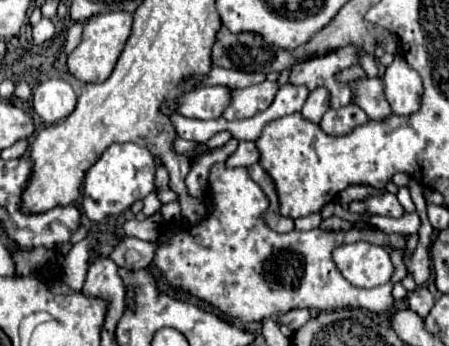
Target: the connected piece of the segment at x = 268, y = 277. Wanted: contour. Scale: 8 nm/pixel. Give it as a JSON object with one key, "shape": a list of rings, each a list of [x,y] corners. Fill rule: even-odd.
{"shape":[[[224,162],[210,168],[206,200],[212,204],[212,212],[202,222],[196,226],[168,226],[168,240],[156,246],[152,266],[158,272],[158,280],[168,284],[174,292],[184,290],[218,308],[230,320],[240,320],[244,324],[280,316],[294,308],[314,308],[320,312],[340,308],[364,308],[372,314],[394,312],[392,288],[396,282],[402,282],[406,274],[404,234],[386,234],[378,228],[359,231],[354,227],[346,232],[314,228],[308,232],[292,230],[278,234],[264,222],[268,198],[262,188],[250,178],[246,168],[228,168]],[[360,240],[398,242],[398,248],[390,252],[395,271],[388,284],[378,288],[356,288],[336,268],[332,260],[333,249]]]}

